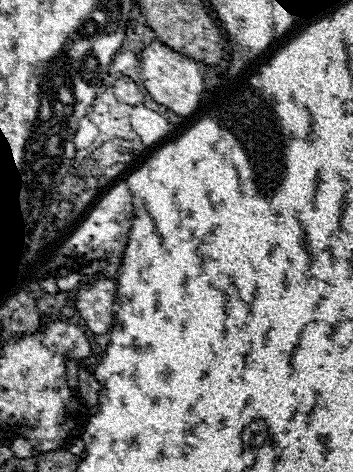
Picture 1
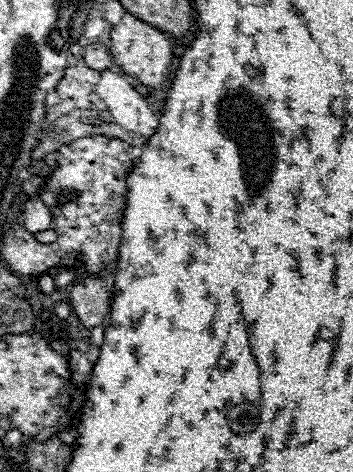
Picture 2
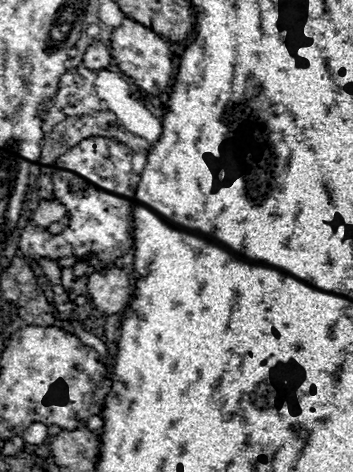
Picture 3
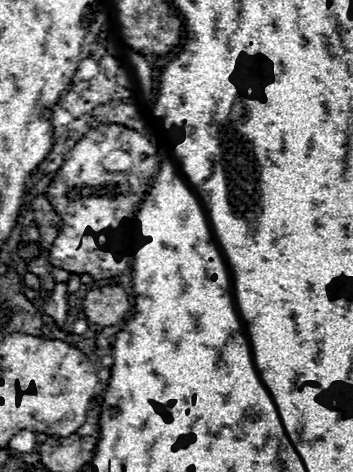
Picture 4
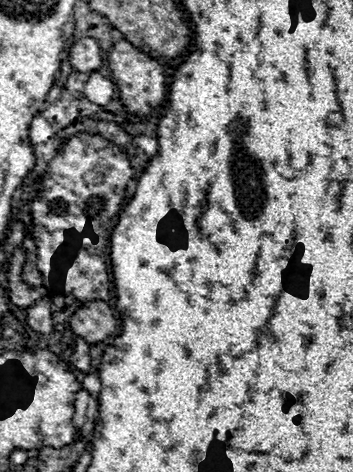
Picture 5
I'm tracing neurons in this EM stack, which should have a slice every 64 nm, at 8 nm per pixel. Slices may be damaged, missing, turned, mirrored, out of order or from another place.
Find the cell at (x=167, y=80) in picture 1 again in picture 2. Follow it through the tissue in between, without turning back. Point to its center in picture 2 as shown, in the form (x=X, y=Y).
(x=142, y=51)

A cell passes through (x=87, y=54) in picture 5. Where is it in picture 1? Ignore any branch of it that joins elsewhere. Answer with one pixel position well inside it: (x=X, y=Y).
(x=127, y=90)

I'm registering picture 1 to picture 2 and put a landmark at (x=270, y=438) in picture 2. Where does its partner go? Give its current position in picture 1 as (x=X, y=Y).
(x=280, y=455)

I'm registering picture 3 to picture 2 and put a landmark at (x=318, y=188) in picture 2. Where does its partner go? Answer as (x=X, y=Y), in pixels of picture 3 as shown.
(x=322, y=180)

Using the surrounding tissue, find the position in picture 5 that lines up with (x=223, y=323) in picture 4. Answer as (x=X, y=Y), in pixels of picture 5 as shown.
(x=206, y=333)

